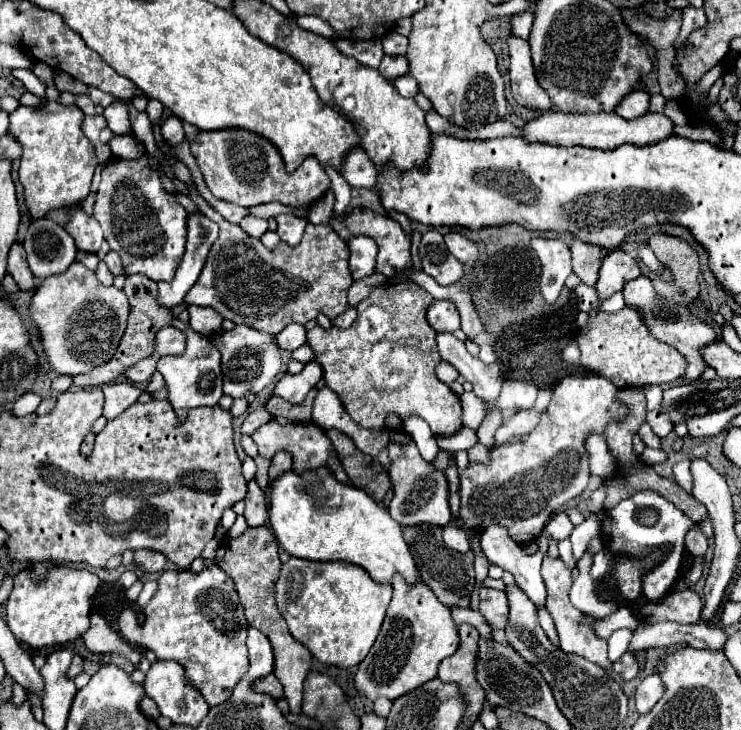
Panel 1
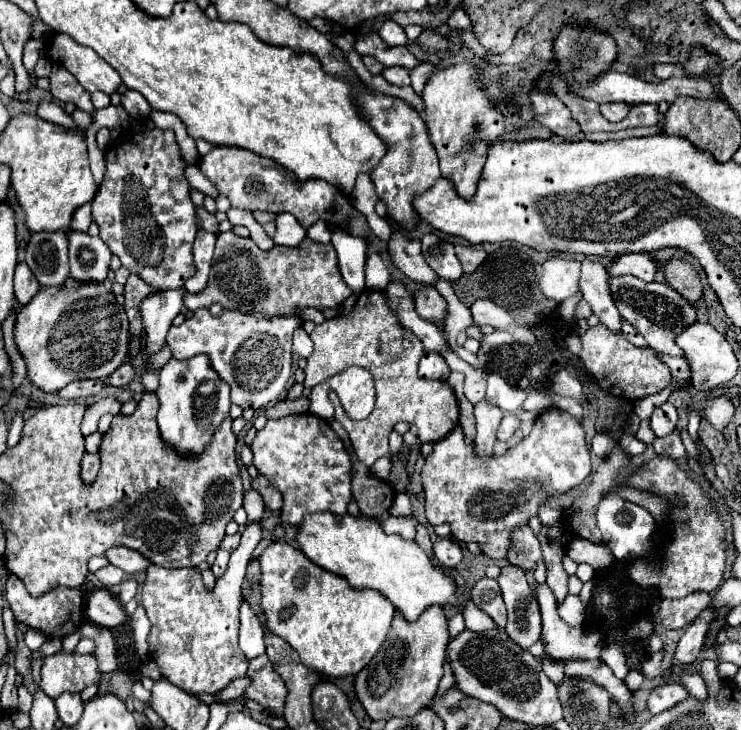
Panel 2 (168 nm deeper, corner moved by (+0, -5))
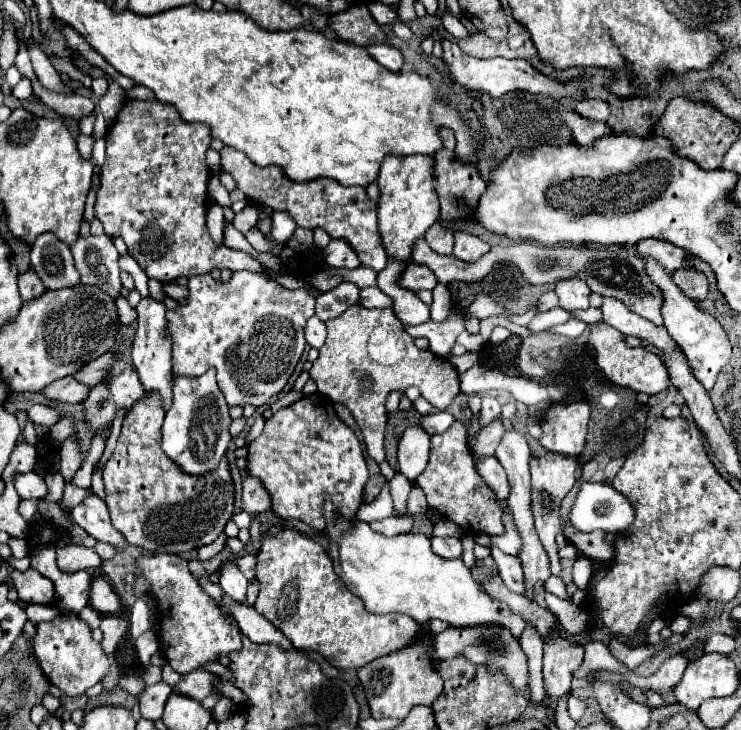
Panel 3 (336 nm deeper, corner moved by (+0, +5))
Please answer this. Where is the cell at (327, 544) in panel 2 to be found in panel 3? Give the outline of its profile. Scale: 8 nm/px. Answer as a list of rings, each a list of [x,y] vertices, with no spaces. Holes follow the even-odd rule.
[[[325,503],[323,507],[325,519],[327,519],[327,539],[331,543],[329,557],[333,559],[337,575],[343,579],[349,591],[353,591],[361,601],[365,603],[365,609],[375,615],[385,615],[385,613],[405,613],[413,617],[417,623],[427,623],[431,619],[441,619],[449,627],[479,627],[479,625],[499,625],[503,629],[509,629],[513,637],[519,637],[525,629],[525,619],[517,613],[513,613],[507,605],[501,601],[489,597],[481,585],[475,583],[471,577],[471,571],[463,565],[461,559],[443,559],[437,557],[431,551],[431,539],[423,533],[405,533],[405,535],[395,535],[395,537],[385,537],[377,535],[371,531],[369,523],[357,523],[355,527],[351,521],[339,517],[335,513],[335,523],[333,523],[333,505]]]

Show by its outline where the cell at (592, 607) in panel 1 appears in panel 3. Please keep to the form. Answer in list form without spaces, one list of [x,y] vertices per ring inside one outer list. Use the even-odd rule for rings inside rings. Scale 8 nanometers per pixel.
[[[551,575],[551,577],[549,577],[545,583],[543,583],[543,587],[545,587],[545,591],[549,591],[549,593],[553,593],[553,595],[561,597],[561,599],[565,599],[565,597],[567,597],[565,583],[561,581],[561,577],[555,577],[555,575]]]

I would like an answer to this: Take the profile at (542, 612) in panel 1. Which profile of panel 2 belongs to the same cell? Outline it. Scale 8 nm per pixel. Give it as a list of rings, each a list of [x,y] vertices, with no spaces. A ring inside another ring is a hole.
[[[544,656],[542,658],[542,669],[555,685],[565,679],[564,663],[560,660],[552,660]]]

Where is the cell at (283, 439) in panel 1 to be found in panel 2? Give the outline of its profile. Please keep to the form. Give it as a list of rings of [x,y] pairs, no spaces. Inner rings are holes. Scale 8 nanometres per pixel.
[[[311,413],[269,419],[267,425],[257,431],[251,449],[259,473],[269,477],[283,493],[281,517],[285,523],[297,527],[307,513],[331,511],[343,515],[347,511],[351,499],[351,459],[327,421]]]

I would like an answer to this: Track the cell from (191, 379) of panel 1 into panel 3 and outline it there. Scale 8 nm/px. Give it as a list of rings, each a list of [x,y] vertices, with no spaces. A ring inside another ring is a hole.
[[[215,369],[201,377],[173,377],[173,407],[163,423],[163,451],[183,471],[195,477],[217,469],[231,443],[229,407],[215,381]]]

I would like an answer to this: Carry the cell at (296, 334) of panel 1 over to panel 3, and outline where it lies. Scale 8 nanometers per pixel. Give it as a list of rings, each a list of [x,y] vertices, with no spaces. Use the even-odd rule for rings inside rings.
[[[311,317],[307,321],[307,327],[305,327],[305,339],[311,347],[319,349],[323,343],[325,343],[325,337],[327,337],[327,329],[325,329],[325,323],[319,319],[319,317]]]

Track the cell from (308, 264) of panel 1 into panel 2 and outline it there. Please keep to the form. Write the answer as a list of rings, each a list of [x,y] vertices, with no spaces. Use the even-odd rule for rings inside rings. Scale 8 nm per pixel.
[[[225,231],[217,235],[211,265],[209,285],[205,291],[183,295],[183,303],[189,311],[209,309],[213,303],[219,303],[223,309],[261,311],[261,315],[267,319],[301,319],[301,309],[337,309],[353,293],[341,277],[333,245],[323,245],[309,237],[295,247],[275,245],[271,251],[261,251],[251,239],[243,239],[233,231]]]

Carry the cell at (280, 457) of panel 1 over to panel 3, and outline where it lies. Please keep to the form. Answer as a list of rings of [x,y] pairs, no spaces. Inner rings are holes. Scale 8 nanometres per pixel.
[[[247,477],[243,481],[243,497],[241,497],[241,511],[249,515],[259,515],[271,507],[271,497],[261,485],[261,481]]]

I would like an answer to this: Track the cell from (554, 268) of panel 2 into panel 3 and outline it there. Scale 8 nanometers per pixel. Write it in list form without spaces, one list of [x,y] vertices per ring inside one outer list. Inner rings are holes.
[[[579,279],[557,281],[555,293],[559,297],[559,307],[563,307],[569,313],[579,311],[579,309],[589,309],[591,289],[587,287],[585,281],[579,281]]]

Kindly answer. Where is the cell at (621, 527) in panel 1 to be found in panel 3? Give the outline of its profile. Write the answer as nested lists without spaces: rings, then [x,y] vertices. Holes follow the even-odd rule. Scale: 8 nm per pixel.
[[[585,483],[581,485],[575,503],[571,507],[569,513],[569,521],[573,523],[573,527],[577,527],[579,531],[607,531],[607,533],[619,533],[623,529],[627,529],[633,523],[633,505],[627,501],[627,497],[623,497],[619,491],[615,491],[611,485],[607,483]]]

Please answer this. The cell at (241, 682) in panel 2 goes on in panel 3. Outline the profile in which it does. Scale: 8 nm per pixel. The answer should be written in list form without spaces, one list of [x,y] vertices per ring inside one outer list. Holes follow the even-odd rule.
[[[197,669],[193,673],[183,675],[181,681],[173,687],[173,693],[181,693],[181,695],[185,695],[189,699],[201,701],[203,697],[207,697],[207,695],[213,693],[213,681],[215,681],[213,673]]]

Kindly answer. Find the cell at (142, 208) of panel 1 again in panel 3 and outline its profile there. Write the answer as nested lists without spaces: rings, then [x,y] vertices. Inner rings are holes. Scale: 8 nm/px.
[[[127,99],[119,111],[113,127],[107,133],[107,157],[101,165],[101,187],[97,191],[95,215],[103,223],[107,235],[119,235],[129,255],[141,265],[147,277],[153,277],[161,283],[175,281],[177,277],[203,275],[213,269],[229,271],[263,271],[257,259],[245,251],[217,245],[207,231],[205,213],[207,213],[207,183],[211,169],[207,167],[205,153],[213,141],[209,127],[201,123],[185,123],[173,105],[161,101],[139,101]]]

